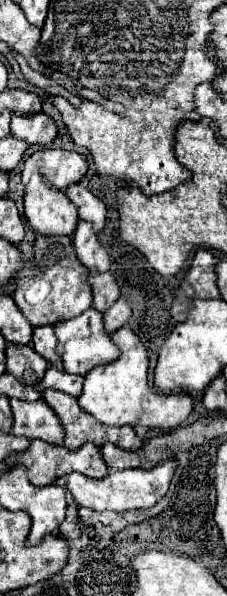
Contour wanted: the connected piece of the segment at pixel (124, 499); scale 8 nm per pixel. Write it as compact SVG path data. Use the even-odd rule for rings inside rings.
M167 459L165 463L159 463L153 469L127 469L127 471L111 471L103 479L93 479L83 473L67 473L59 477L55 483L63 485L71 491L73 499L89 509L95 511L131 511L131 509L145 509L153 507L169 489L171 477L175 473L177 463L173 459Z

